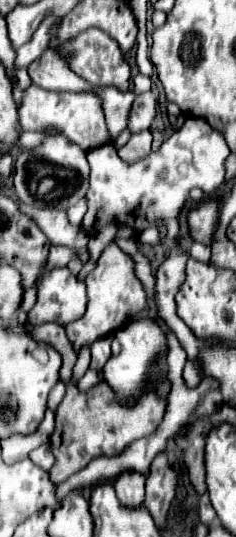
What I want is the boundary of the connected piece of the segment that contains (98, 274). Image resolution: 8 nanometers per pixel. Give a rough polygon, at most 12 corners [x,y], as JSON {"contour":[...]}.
{"contour":[[115,243],[87,275],[87,309],[65,327],[91,345],[147,305],[133,257]]}

